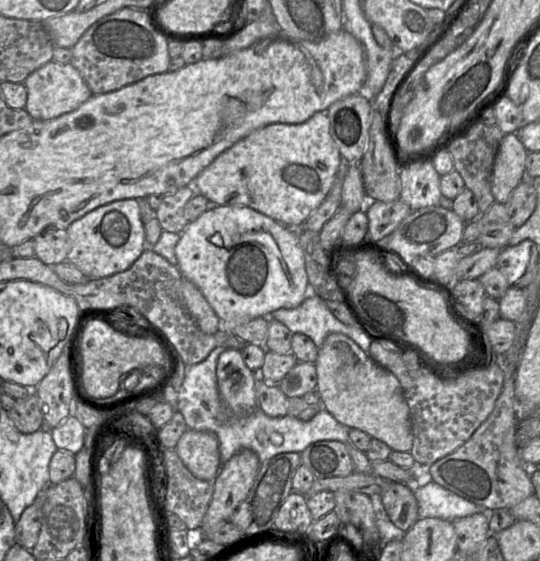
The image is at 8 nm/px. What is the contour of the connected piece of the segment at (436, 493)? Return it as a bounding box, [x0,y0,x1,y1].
[405,471,491,521]

